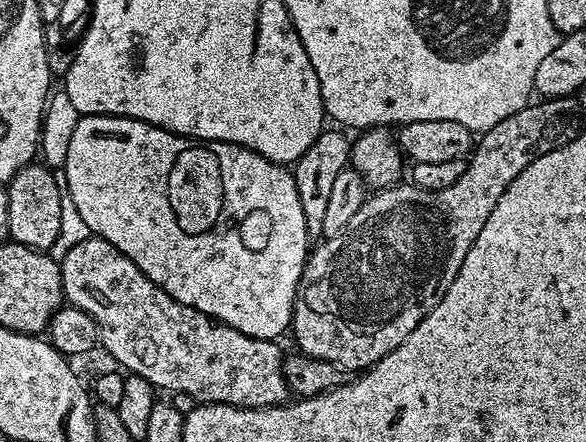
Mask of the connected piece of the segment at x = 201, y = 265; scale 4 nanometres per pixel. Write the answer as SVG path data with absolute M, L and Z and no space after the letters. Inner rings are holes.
M84 115L74 127L74 135L70 138L62 176L68 184L70 199L74 199L74 207L78 207L78 215L82 215L89 234L118 247L118 251L130 258L155 285L162 287L166 295L186 307L202 311L213 321L234 327L242 331L242 335L250 335L254 339L276 341L283 333L289 332L292 310L298 301L300 274L304 272L304 262L308 260L310 252L310 238L306 231L306 219L302 215L302 203L298 199L295 176L285 166L267 161L254 150L244 149L241 145L231 145L225 141L197 141L129 117Z

